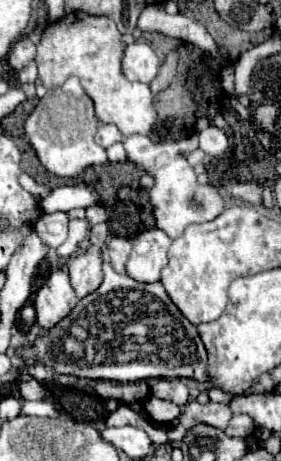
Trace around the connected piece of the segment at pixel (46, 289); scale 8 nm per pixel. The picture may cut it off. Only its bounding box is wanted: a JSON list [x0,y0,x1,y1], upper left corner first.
[36,269,78,331]

